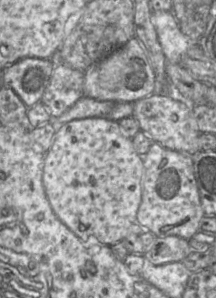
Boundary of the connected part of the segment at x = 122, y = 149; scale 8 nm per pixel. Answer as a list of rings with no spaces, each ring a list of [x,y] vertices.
[[[107,117],[76,119],[60,126],[55,132],[52,145],[45,154],[42,173],[43,190],[54,215],[65,225],[65,227],[68,228],[70,232],[74,234],[75,237],[84,243],[112,246],[123,241],[130,227],[134,223],[137,223],[137,211],[143,188],[143,171],[143,157],[136,152],[132,139],[123,134],[117,121],[110,120]]]

